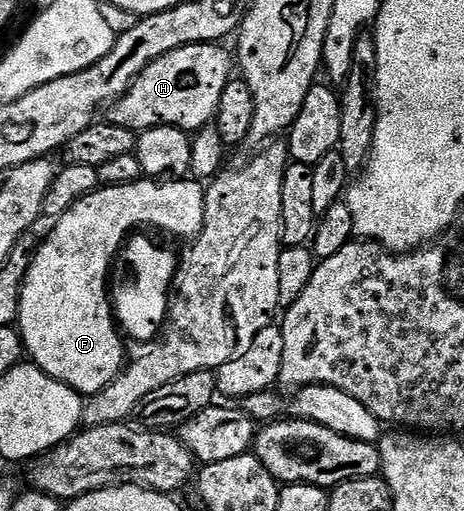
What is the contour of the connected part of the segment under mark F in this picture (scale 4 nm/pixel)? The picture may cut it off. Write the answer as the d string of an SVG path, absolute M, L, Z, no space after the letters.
M140 180L120 186L103 186L77 200L77 204L52 225L55 227L48 232L47 238L45 234L40 241L23 281L17 329L23 339L26 357L51 378L64 382L81 396L101 392L101 388L108 386L125 365L124 339L117 329L109 301L109 275L125 239L132 232L147 228L143 226L152 226L175 238L194 240L204 224L205 190L195 180Z

